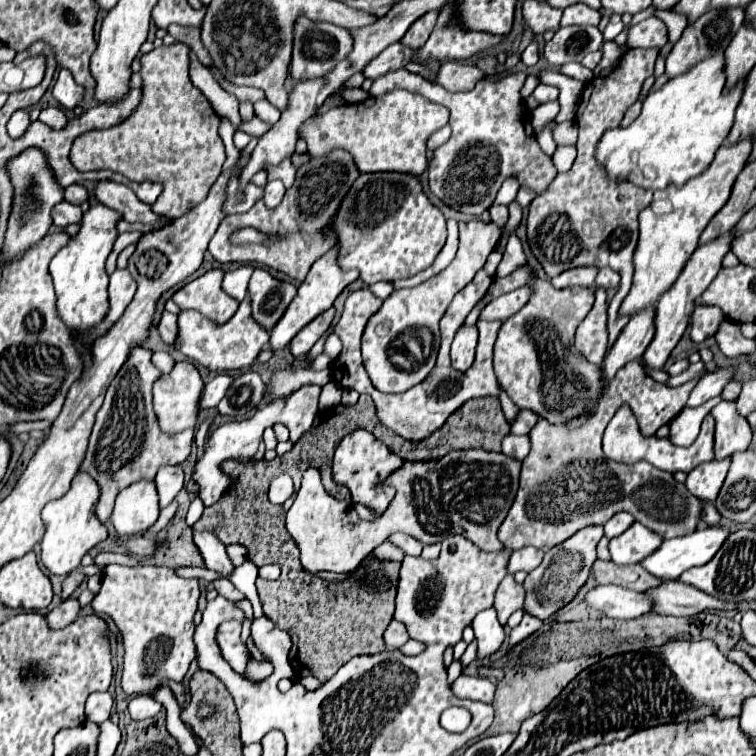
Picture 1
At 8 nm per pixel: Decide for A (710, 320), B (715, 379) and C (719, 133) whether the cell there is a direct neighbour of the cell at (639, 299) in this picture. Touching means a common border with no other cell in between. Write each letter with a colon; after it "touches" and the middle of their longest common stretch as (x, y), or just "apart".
A: apart
B: apart
C: touches (692, 177)

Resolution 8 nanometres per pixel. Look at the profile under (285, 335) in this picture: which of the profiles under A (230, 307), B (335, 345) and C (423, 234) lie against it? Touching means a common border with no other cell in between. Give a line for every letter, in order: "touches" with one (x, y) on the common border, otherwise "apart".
A: apart
B: apart
C: touches (341, 266)

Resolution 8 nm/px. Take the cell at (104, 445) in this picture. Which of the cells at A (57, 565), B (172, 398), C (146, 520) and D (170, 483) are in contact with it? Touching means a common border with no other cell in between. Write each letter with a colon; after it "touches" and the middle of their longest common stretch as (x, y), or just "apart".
A: touches (97, 498)
B: touches (157, 417)
C: touches (122, 489)
D: touches (164, 465)

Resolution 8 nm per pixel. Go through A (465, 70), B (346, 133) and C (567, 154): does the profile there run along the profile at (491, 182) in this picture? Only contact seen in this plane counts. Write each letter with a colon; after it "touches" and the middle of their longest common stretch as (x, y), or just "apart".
A: touches (459, 90)
B: touches (417, 93)
C: touches (554, 165)

